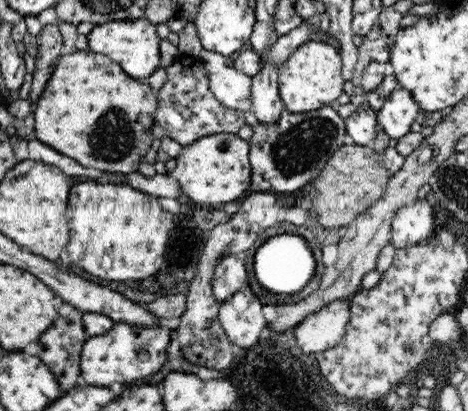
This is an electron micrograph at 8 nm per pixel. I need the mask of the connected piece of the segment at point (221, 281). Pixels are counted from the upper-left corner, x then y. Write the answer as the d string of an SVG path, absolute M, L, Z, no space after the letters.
M229 253L225 255L217 265L212 279L212 290L217 301L222 302L229 299L243 287L247 279L247 269L243 265L241 258Z

